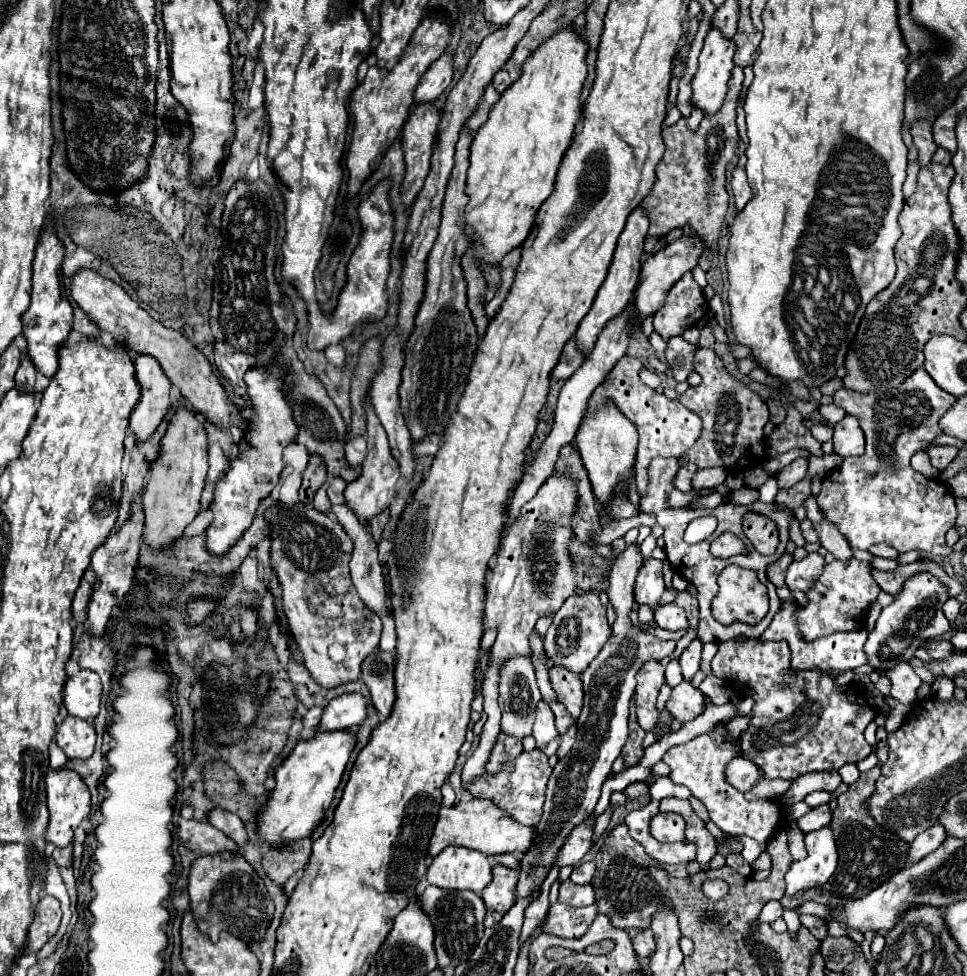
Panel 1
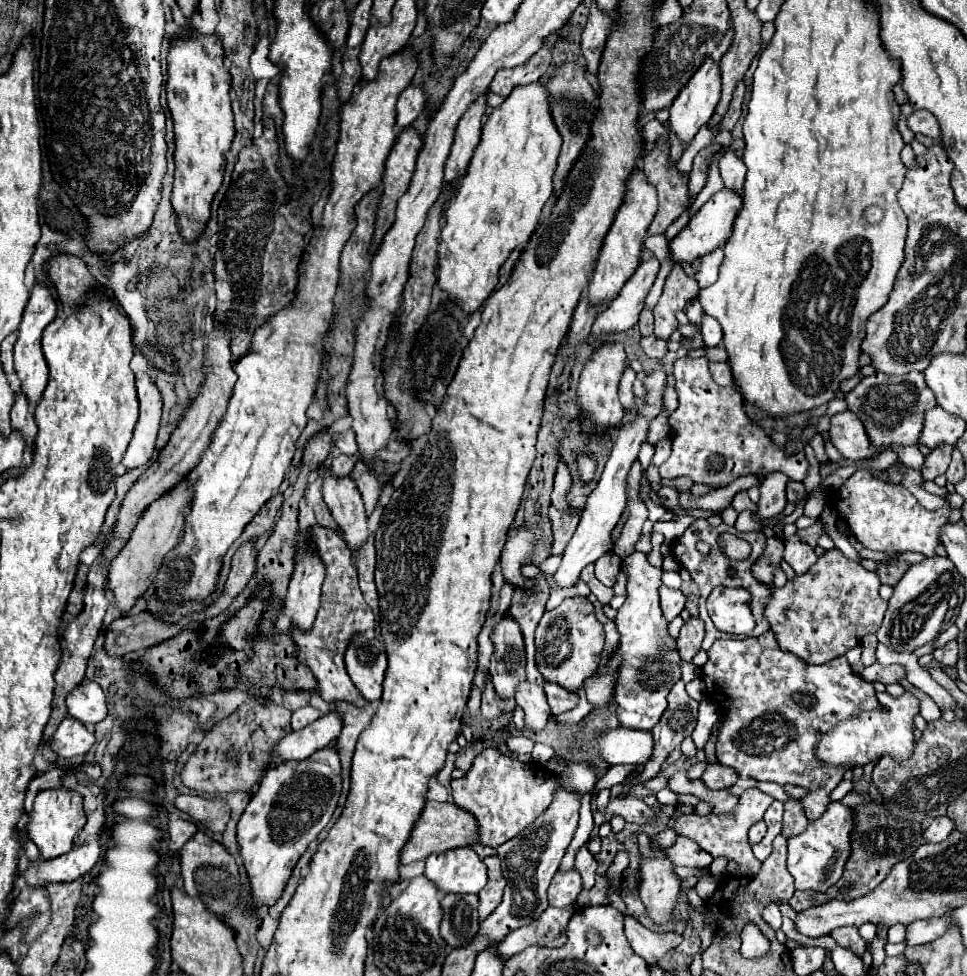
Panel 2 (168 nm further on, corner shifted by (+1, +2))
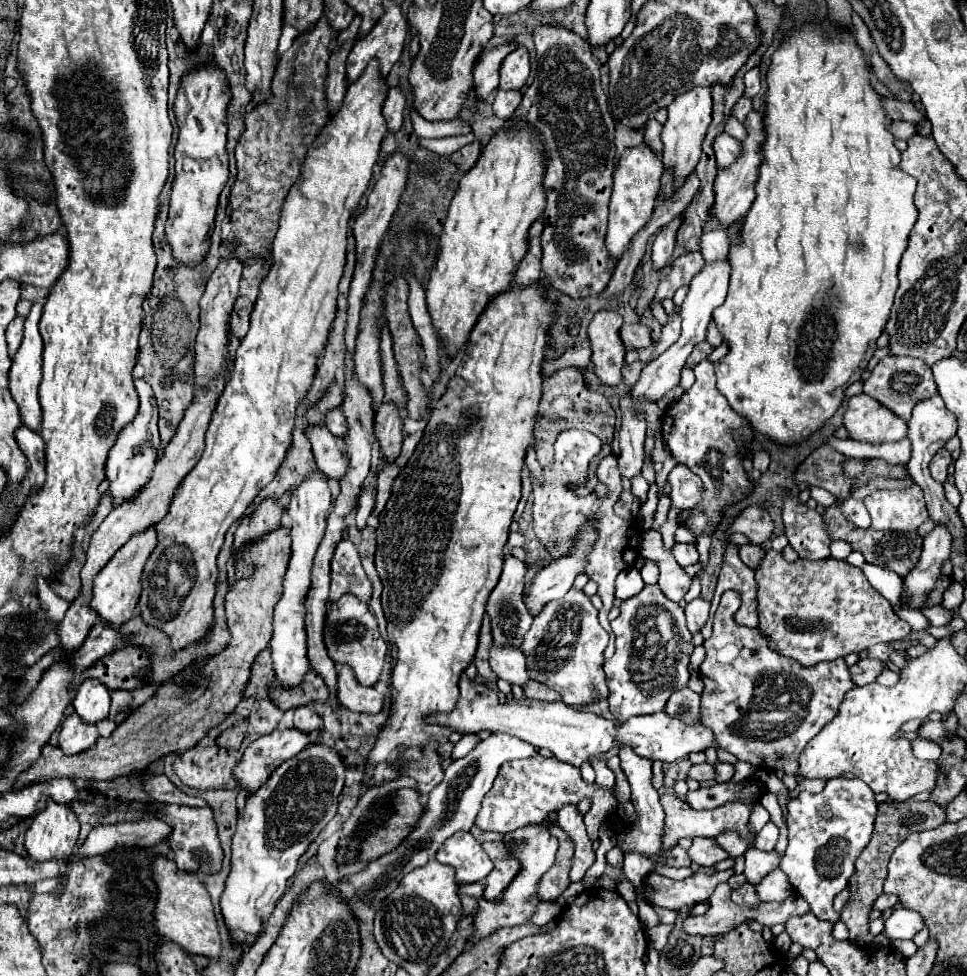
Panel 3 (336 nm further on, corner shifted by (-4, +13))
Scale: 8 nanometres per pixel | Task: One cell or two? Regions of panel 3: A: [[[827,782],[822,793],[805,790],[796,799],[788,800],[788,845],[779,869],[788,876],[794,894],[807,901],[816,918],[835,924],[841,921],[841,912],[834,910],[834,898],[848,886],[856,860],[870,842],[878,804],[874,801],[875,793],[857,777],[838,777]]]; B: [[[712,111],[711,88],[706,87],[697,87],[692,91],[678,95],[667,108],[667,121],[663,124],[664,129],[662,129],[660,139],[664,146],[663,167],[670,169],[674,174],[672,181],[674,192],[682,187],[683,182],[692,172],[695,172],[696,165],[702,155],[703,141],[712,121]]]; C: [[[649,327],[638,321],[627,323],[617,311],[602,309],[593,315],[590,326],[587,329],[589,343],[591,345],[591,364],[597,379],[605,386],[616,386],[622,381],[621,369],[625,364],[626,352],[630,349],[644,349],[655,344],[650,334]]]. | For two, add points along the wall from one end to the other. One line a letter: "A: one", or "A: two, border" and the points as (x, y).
A: one
B: one
C: two, border (624, 321), (618, 334), (621, 344), (626, 351)

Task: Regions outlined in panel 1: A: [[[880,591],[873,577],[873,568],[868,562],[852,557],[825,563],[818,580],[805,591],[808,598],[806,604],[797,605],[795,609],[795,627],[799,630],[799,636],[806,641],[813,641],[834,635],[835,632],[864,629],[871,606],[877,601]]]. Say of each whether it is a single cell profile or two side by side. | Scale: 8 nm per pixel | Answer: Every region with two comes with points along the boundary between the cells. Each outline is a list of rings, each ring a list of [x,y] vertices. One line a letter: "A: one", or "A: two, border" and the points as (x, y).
A: one

